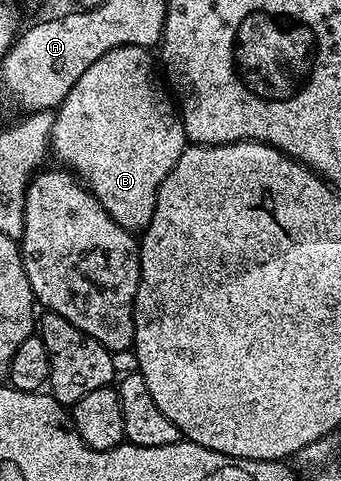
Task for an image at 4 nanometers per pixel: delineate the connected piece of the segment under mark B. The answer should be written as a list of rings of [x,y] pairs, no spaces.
[[[118,46],[109,52],[105,52],[105,56],[101,56],[101,60],[96,60],[81,76],[81,80],[77,80],[77,84],[73,84],[73,88],[69,88],[69,96],[65,96],[65,100],[54,113],[55,119],[53,120],[49,150],[53,156],[55,153],[55,158],[59,161],[56,163],[69,168],[71,173],[91,191],[92,196],[101,204],[101,208],[105,208],[105,212],[109,212],[109,216],[113,216],[113,220],[117,220],[117,224],[121,224],[121,228],[132,232],[146,230],[153,220],[153,212],[157,204],[157,192],[161,188],[165,176],[169,176],[169,172],[173,172],[173,164],[177,164],[177,160],[181,160],[181,152],[187,149],[189,145],[187,134],[183,130],[183,119],[177,113],[176,103],[157,69],[157,62],[152,51],[146,46]]]

